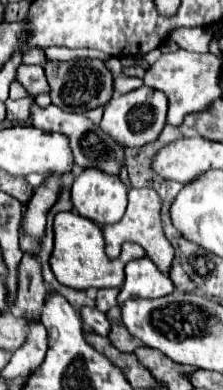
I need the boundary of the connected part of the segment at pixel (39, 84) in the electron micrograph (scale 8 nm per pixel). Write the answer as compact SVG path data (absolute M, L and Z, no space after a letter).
M19 65L17 81L27 89L27 93L31 97L37 97L41 93L49 93L49 85L47 85L45 71L41 65Z

